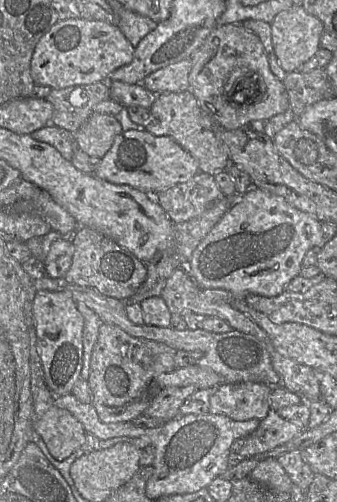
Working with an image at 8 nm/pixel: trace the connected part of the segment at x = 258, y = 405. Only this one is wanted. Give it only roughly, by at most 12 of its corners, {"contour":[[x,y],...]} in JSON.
{"contour":[[222,383],[209,413],[236,421],[263,420],[273,387]]}

